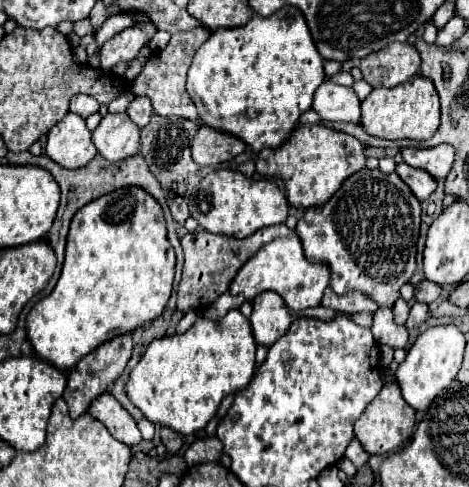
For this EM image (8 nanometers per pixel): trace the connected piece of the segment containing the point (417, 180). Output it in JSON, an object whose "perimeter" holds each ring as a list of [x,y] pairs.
{"perimeter":[[[402,162],[396,166],[396,174],[408,184],[408,188],[414,192],[414,196],[418,200],[426,200],[436,190],[436,180],[430,174],[426,174],[424,170],[412,168]]]}

